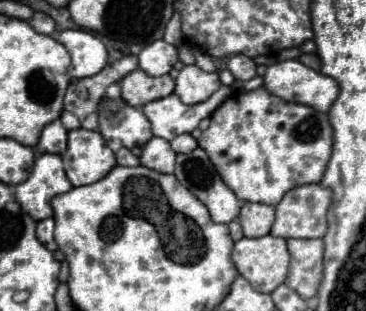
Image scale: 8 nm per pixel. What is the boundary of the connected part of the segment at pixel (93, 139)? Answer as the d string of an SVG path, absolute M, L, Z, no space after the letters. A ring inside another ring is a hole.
M74 129L74 131L68 131L68 151L64 153L64 163L70 167L70 171L66 171L70 183L74 187L80 187L80 185L96 183L102 177L106 177L116 167L116 157L98 131Z

